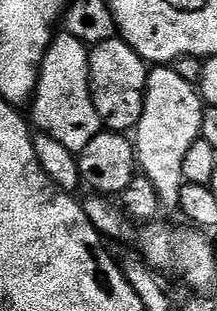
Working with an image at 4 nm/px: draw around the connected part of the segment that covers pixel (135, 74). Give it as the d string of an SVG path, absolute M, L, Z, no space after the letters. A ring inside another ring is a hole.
M118 36L96 44L90 51L91 95L97 114L104 127L119 133L128 133L140 119L149 71L148 63Z

